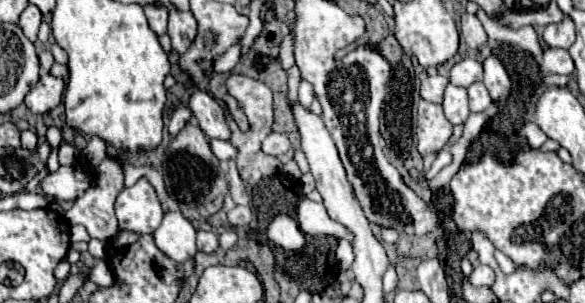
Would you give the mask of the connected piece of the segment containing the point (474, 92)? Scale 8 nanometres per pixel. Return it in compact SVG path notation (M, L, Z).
M474 82L468 86L468 98L470 98L470 110L472 112L482 112L482 110L492 106L488 90L482 82Z

